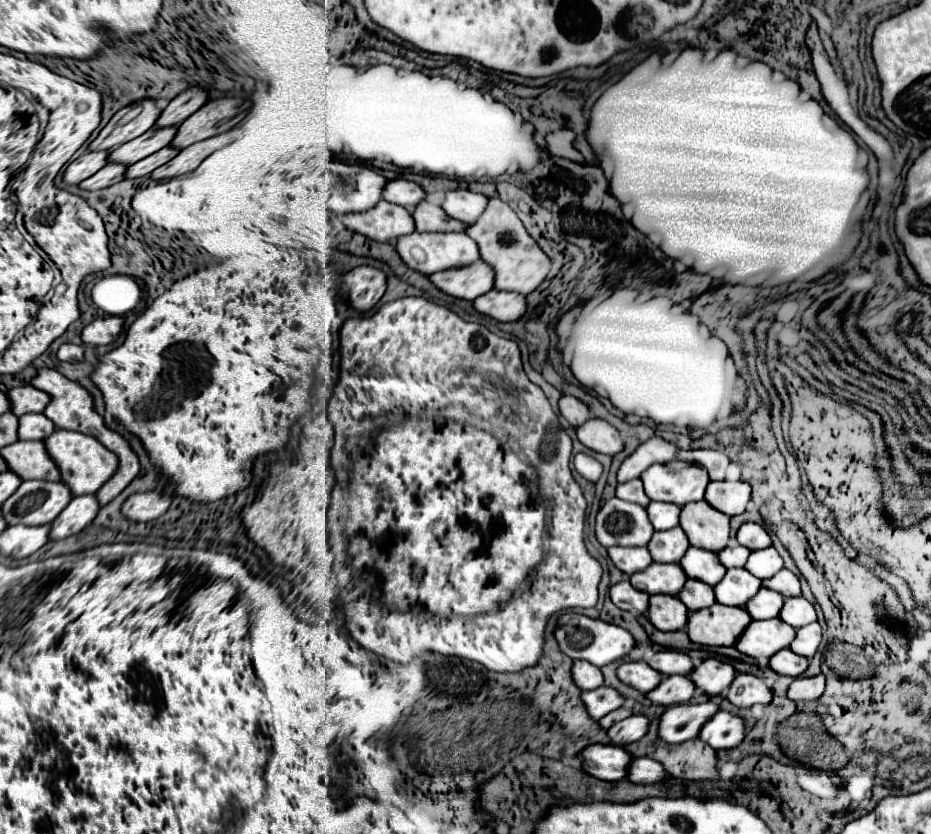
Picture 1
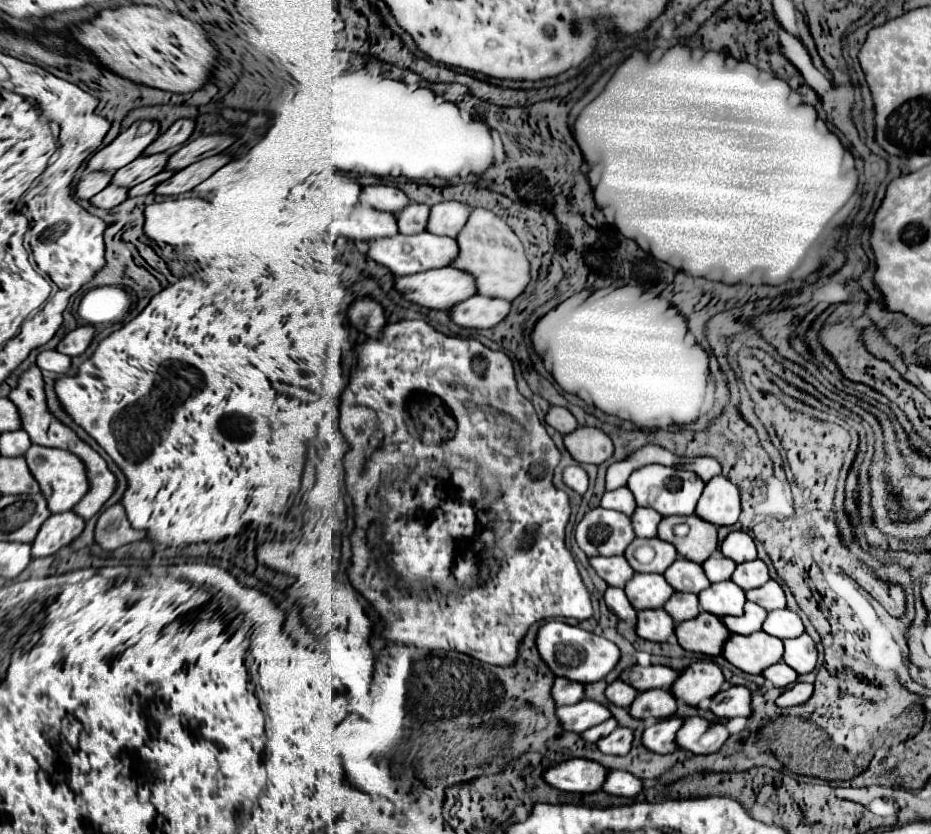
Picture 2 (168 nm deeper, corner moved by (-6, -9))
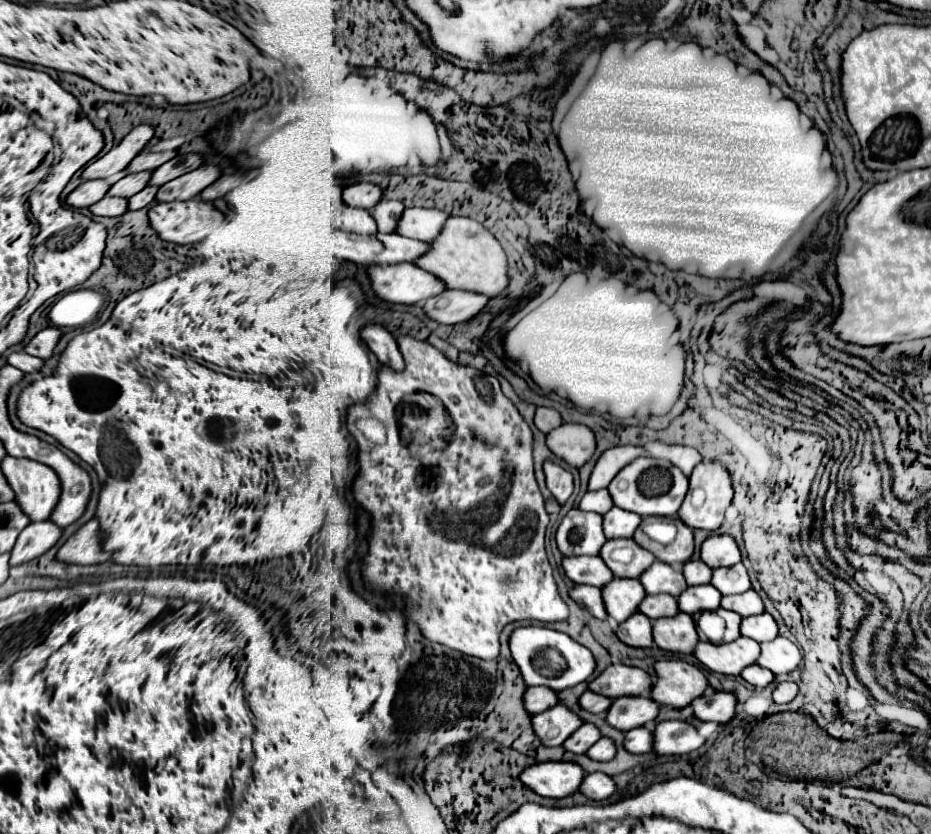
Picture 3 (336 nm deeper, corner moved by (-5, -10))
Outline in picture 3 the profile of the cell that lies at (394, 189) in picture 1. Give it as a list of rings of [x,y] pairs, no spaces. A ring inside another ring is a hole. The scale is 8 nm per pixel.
[[[355,183],[345,187],[343,201],[349,207],[361,207],[361,209],[373,209],[383,199],[383,189],[375,183]]]

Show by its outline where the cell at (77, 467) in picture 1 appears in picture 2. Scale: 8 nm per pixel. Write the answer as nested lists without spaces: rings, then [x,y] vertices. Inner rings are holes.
[[[30,446],[28,452],[24,454],[24,460],[30,466],[34,480],[38,480],[40,492],[46,496],[46,502],[50,504],[52,514],[72,510],[72,506],[78,504],[78,500],[88,492],[88,478],[86,478],[84,464],[74,454],[64,452],[64,450],[56,450],[56,448]]]

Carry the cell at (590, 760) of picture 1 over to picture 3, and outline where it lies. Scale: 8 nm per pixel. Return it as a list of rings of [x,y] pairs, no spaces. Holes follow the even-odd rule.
[[[573,761],[535,763],[521,773],[521,781],[541,797],[561,799],[579,791],[585,771]]]

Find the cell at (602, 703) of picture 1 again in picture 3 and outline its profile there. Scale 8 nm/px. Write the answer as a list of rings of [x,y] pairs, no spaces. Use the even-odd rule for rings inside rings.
[[[563,703],[539,715],[533,715],[533,729],[547,747],[561,745],[581,725],[583,725],[583,719]]]

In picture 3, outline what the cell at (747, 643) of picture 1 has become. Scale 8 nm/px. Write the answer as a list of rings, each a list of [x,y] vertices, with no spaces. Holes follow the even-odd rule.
[[[739,637],[731,643],[701,641],[695,657],[711,671],[723,675],[739,675],[745,667],[757,663],[761,645],[749,637]]]

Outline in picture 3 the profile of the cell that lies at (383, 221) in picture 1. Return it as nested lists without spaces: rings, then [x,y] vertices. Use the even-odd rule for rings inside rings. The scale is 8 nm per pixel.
[[[343,207],[337,225],[339,225],[339,229],[349,231],[349,233],[361,233],[361,235],[375,235],[377,233],[377,223],[375,223],[373,215],[365,209]]]

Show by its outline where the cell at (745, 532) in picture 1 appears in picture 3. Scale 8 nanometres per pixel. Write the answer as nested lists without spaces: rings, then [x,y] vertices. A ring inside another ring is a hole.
[[[711,535],[701,545],[701,559],[709,567],[731,567],[741,561],[741,551],[731,535]]]

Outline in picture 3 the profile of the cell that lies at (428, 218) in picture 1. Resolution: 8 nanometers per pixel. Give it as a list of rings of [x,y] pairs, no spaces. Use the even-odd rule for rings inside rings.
[[[383,199],[381,205],[375,205],[373,217],[377,221],[379,233],[395,233],[403,211],[405,211],[405,205],[401,205],[401,201],[387,201],[387,199]]]

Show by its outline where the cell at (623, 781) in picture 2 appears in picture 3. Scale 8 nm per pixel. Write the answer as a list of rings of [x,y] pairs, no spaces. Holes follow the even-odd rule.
[[[589,773],[585,781],[581,783],[581,793],[585,793],[593,801],[603,801],[609,799],[617,791],[617,785],[613,777],[605,773]]]

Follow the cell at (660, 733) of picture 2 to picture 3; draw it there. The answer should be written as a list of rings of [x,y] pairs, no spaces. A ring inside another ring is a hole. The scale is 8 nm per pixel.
[[[647,727],[641,729],[631,729],[625,735],[625,749],[631,753],[651,753],[653,751],[653,731]]]

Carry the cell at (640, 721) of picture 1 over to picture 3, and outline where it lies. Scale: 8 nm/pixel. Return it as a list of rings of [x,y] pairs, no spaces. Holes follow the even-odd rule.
[[[601,737],[601,739],[587,751],[587,755],[589,755],[591,759],[595,759],[595,761],[611,761],[611,759],[615,757],[615,753],[617,753],[617,747],[615,747],[613,739],[609,739],[609,737]]]

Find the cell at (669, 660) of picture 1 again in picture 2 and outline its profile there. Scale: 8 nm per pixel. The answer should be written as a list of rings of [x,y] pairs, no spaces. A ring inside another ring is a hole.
[[[630,666],[620,674],[620,680],[634,686],[638,692],[646,692],[652,688],[670,688],[678,672],[668,666]]]

